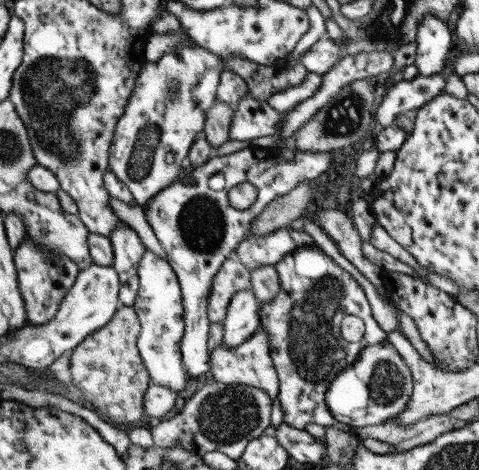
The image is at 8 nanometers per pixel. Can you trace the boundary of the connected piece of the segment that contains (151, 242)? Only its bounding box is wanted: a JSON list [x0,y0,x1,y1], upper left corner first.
[109,197,166,259]

